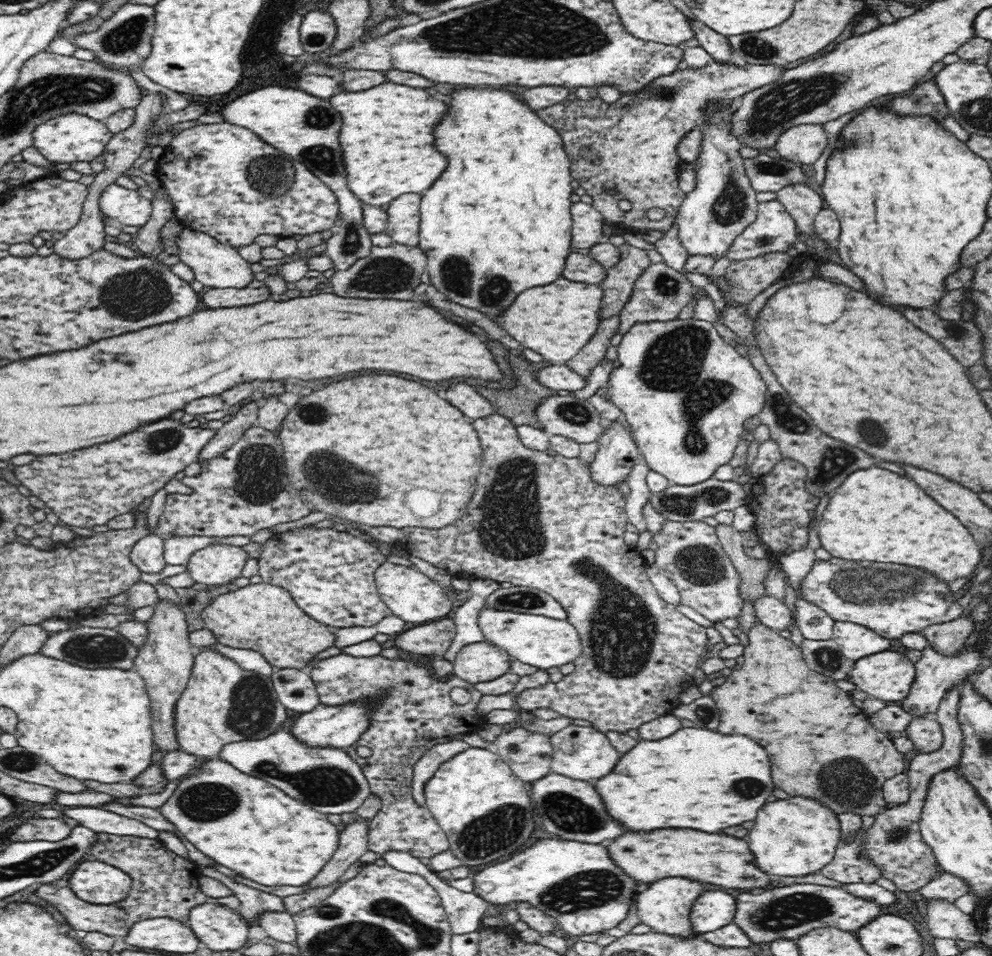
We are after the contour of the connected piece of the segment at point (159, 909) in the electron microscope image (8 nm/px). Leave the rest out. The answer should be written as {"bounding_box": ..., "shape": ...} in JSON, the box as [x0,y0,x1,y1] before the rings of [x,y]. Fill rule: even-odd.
{"bounding_box":[35,833,213,938],"shape":[[[98,833],[96,843],[87,853],[90,854],[90,860],[109,863],[131,877],[130,894],[124,900],[107,905],[90,904],[76,898],[70,887],[57,888],[48,883],[35,891],[38,898],[54,904],[70,922],[70,926],[80,930],[82,935],[98,932],[114,938],[125,938],[134,923],[149,918],[170,918],[186,924],[190,910],[196,908],[196,905],[213,902],[212,898],[201,891],[201,868],[189,859],[177,856],[159,840]]]}

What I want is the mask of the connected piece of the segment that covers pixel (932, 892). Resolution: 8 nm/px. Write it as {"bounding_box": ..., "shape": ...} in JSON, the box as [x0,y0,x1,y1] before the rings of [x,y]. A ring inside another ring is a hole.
{"bounding_box":[916,873,968,905],"shape":[[[940,873],[934,880],[925,884],[916,893],[922,896],[922,899],[927,901],[948,901],[954,905],[954,902],[964,896],[968,892],[968,885],[960,878],[955,878],[950,874]]]}

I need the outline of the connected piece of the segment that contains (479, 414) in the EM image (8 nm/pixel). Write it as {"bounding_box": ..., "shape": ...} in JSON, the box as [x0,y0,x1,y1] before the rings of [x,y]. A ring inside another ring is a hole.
{"bounding_box":[446,384,494,420],"shape":[[[454,384],[446,390],[446,400],[452,402],[462,410],[464,416],[476,420],[486,418],[494,414],[492,404],[488,399],[483,398],[472,386],[468,384]]]}

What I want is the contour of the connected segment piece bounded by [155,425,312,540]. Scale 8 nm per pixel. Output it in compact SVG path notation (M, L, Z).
M254 425L252 428L246 430L246 432L236 441L226 452L220 454L219 456L210 458L209 460L203 461L201 463L202 467L200 473L196 476L185 476L182 478L182 484L192 488L191 494L170 494L167 495L164 512L160 515L160 520L158 521L157 527L155 528L155 533L160 536L160 538L166 540L172 538L174 535L177 537L189 537L189 536L209 536L224 538L227 536L247 536L250 537L256 534L258 530L264 530L264 528L269 529L275 524L282 524L282 522L294 522L294 520L300 520L304 516L308 516L311 513L311 509L307 506L306 500L304 500L300 491L291 485L288 480L287 468L285 466L285 461L283 458L282 441L279 439L279 435L273 431L266 430L265 428L258 427Z

